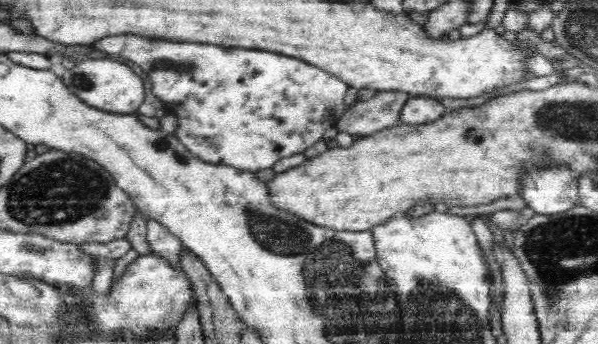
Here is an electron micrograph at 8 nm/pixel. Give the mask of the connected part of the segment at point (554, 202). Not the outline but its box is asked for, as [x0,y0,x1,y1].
[523,170,581,214]

